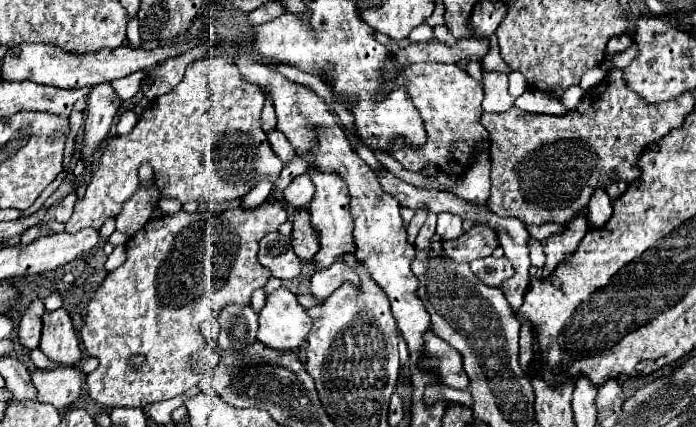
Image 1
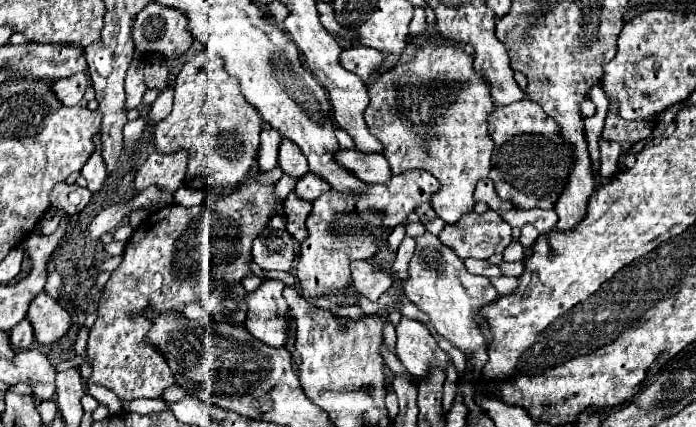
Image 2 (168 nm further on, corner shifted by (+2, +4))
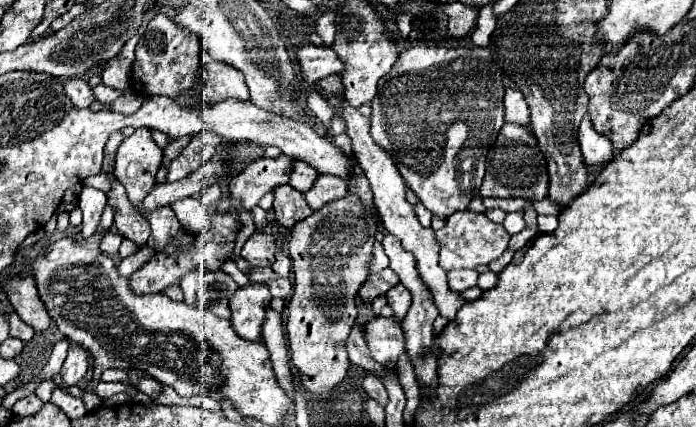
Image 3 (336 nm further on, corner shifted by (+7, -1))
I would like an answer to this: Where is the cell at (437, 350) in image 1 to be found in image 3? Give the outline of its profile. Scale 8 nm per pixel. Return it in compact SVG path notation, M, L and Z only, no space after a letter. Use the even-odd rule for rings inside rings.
M376 317L366 323L366 343L372 359L388 369L398 369L398 357L404 353L404 329L396 317Z

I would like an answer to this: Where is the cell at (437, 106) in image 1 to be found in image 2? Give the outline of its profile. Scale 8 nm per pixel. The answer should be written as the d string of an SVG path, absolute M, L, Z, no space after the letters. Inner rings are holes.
M431 42L419 44L419 46L421 46L421 50L417 50L417 54L413 56L413 60L391 68L375 84L367 86L369 88L371 102L369 102L367 110L365 110L365 122L367 122L369 130L375 134L375 138L379 138L385 144L385 158L387 158L387 162L391 166L391 172L393 174L401 174L405 170L425 170L425 172L431 172L437 178L439 190L435 194L431 194L431 206L433 206L433 210L437 212L439 218L443 218L447 224L455 224L463 214L473 212L473 204L475 204L473 202L473 192L475 192L475 186L477 186L477 182L481 178L487 178L489 176L493 140L491 140L489 130L487 130L487 116L493 112L495 104L489 98L489 86L485 86L485 82L481 82L481 78L477 78L477 72L473 70L473 56L471 54L467 54L463 48L457 48L457 46L439 46L439 44L431 44Z

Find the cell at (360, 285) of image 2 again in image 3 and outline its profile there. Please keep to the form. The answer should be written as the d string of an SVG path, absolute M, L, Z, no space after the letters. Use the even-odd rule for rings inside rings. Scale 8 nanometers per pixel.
M384 269L380 273L370 273L368 279L362 283L358 295L362 301L372 303L376 297L386 295L386 291L390 287L394 287L398 283L398 275L392 269Z

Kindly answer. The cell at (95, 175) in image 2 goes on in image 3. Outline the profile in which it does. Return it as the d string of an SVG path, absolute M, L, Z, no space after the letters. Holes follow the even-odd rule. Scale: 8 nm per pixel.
M82 187L80 195L78 195L78 205L84 213L82 235L88 239L92 233L96 233L96 225L106 207L106 193L100 189L94 189L94 187Z

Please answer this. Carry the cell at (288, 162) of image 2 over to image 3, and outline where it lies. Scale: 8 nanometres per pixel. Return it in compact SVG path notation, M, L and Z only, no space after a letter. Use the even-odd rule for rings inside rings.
M294 161L294 167L292 167L292 173L290 173L290 185L296 189L296 191L308 191L308 187L312 187L312 183L316 181L316 175L318 171L304 163L304 161Z

